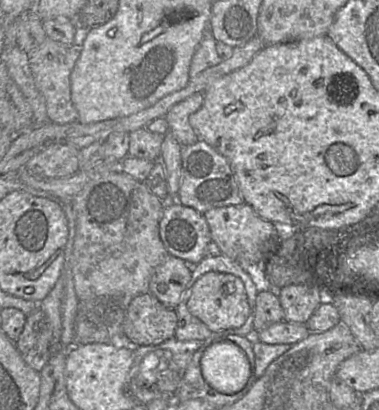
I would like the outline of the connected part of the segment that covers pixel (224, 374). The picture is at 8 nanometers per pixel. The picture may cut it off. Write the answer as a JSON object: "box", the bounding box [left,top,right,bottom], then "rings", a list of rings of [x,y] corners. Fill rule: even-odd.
{"box":[201,342,250,394],"rings":[[[215,342],[204,351],[201,373],[214,390],[234,394],[244,390],[250,379],[250,365],[243,350],[232,342]]]}

